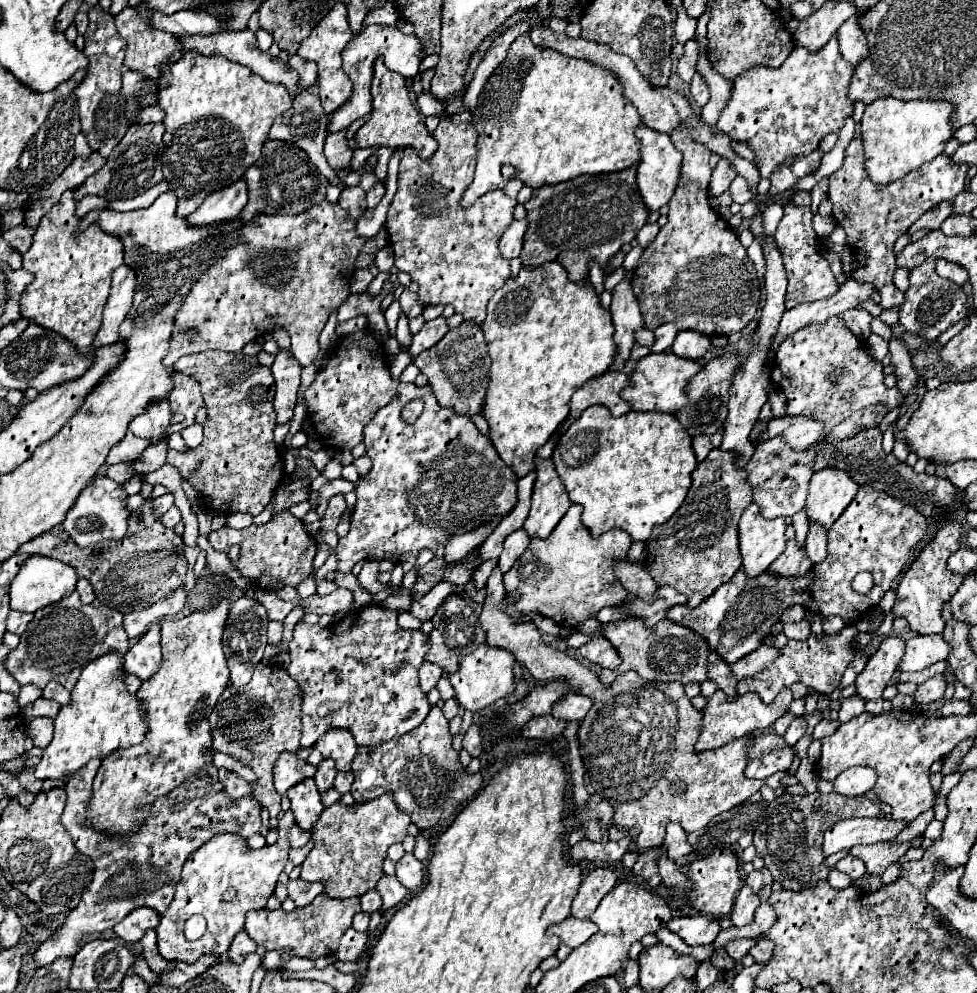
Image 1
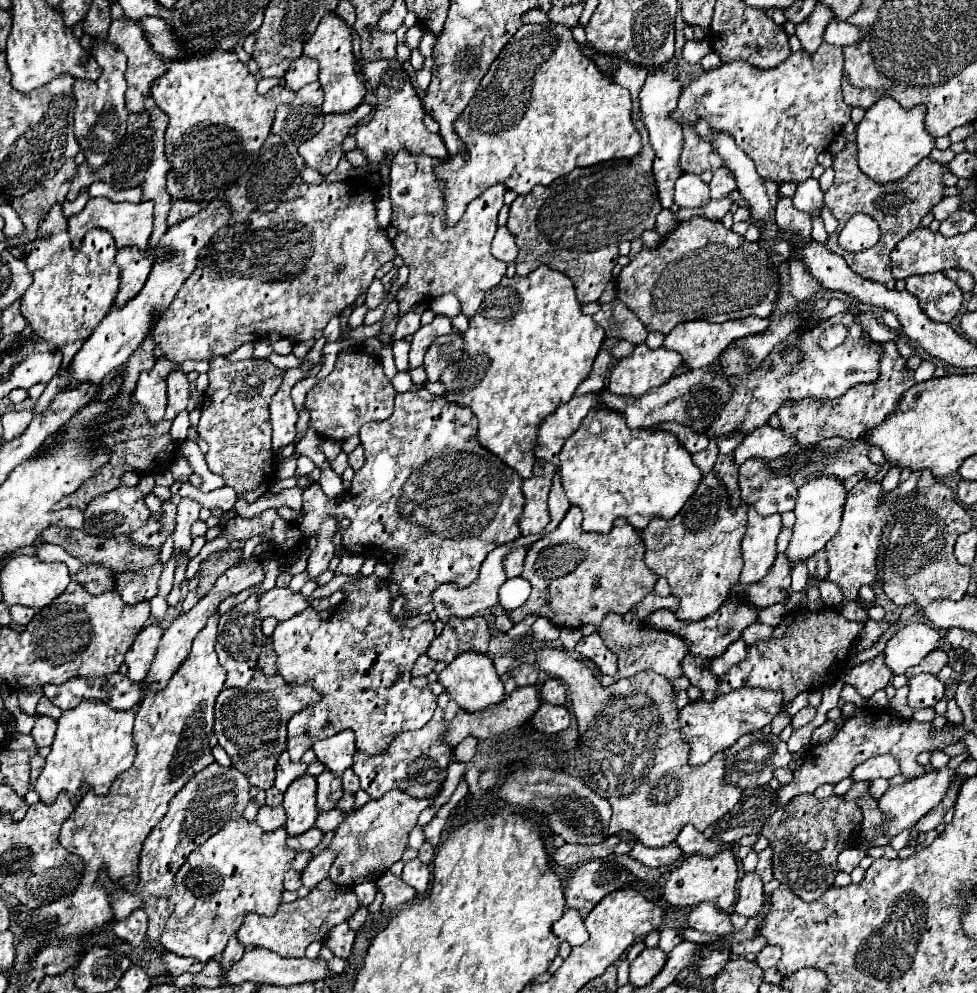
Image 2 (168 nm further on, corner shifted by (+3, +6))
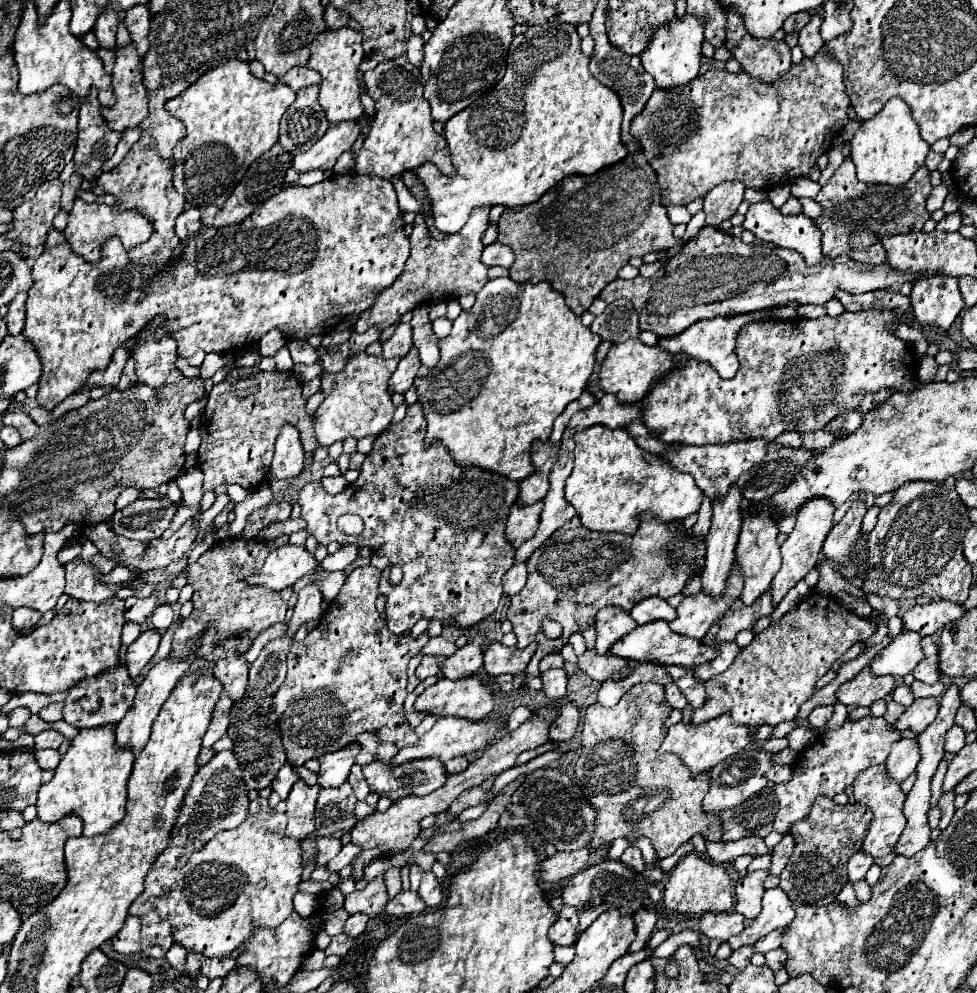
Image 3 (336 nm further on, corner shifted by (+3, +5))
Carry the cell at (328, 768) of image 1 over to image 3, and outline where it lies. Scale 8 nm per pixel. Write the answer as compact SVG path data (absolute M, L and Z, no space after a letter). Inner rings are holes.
M348 782L338 788L322 788L316 802L316 836L336 836L352 830L356 824L354 816L356 796Z

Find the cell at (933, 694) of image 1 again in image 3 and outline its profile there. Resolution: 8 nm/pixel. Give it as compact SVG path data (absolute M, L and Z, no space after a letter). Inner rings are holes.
M934 696L916 698L912 702L912 706L908 706L906 712L898 718L894 728L896 730L914 730L920 734L928 724L934 722L936 706L938 706L938 698L934 698Z

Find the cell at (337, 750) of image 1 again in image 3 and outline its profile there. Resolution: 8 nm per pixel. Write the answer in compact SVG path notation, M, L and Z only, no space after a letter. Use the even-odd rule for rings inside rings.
M348 744L348 746L344 746L332 754L322 754L318 758L318 762L320 762L318 784L324 788L336 788L342 782L346 782L358 752L360 752L358 744Z

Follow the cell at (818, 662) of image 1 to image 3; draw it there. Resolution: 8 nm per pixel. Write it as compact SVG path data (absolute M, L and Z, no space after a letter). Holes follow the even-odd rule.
M808 594L798 606L788 610L778 624L768 626L764 632L756 634L754 640L742 648L732 662L732 666L718 674L716 678L710 678L706 682L706 702L702 708L698 708L692 716L692 722L706 722L712 720L724 712L730 712L736 724L748 724L748 726L762 726L770 724L776 726L784 720L792 720L800 706L812 698L816 682L832 668L832 664L858 640L866 640L876 632L876 626L868 622L866 618L856 616L848 608L844 608L834 596L826 594Z

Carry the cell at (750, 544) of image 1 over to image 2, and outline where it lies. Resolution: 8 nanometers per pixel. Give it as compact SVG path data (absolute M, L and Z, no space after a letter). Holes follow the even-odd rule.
M748 507L748 525L746 535L742 539L742 555L744 569L740 575L740 583L758 583L770 571L778 551L776 537L782 529L780 515L758 515L756 509Z

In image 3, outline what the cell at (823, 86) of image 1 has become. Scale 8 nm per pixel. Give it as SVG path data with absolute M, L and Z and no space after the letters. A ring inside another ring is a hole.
M824 46L822 52L818 56L804 58L802 64L792 64L792 68L780 76L776 82L760 82L754 80L752 76L748 76L746 72L726 72L726 70L708 70L700 76L696 76L690 84L684 84L680 88L674 90L654 90L652 98L648 100L646 108L642 110L642 114L638 114L632 120L632 136L640 142L640 146L644 148L644 154L648 156L648 162L652 164L654 172L658 174L658 184L662 188L662 204L672 202L672 204L686 204L694 198L704 196L708 190L712 190L714 186L718 186L724 180L740 180L746 188L756 188L756 190L768 190L772 186L780 186L780 184L790 184L800 176L808 176L810 170L816 166L816 160L832 146L834 138L840 134L840 130L846 126L848 122L848 108L850 108L850 100L844 92L844 78L842 78L842 66L840 62L836 62L836 58L832 58L832 54L828 52L828 48Z

